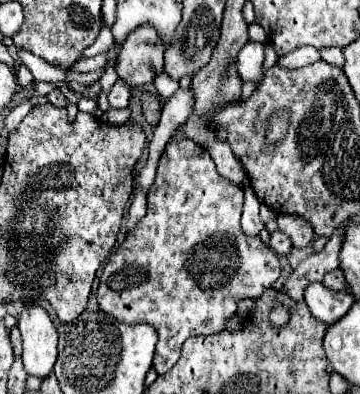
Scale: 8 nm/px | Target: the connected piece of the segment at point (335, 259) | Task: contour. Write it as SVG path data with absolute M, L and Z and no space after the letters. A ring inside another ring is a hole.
M343 225L333 233L333 237L327 241L327 245L321 253L307 257L293 269L293 273L289 275L289 279L285 281L281 291L287 293L287 297L291 297L293 301L303 301L303 291L309 283L321 281L325 277L325 273L339 267L341 241L343 241Z

